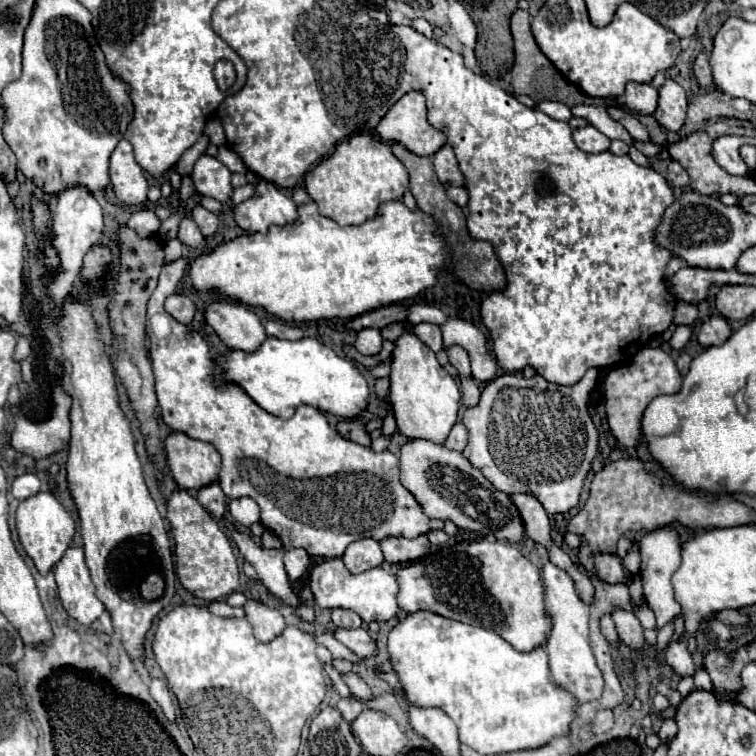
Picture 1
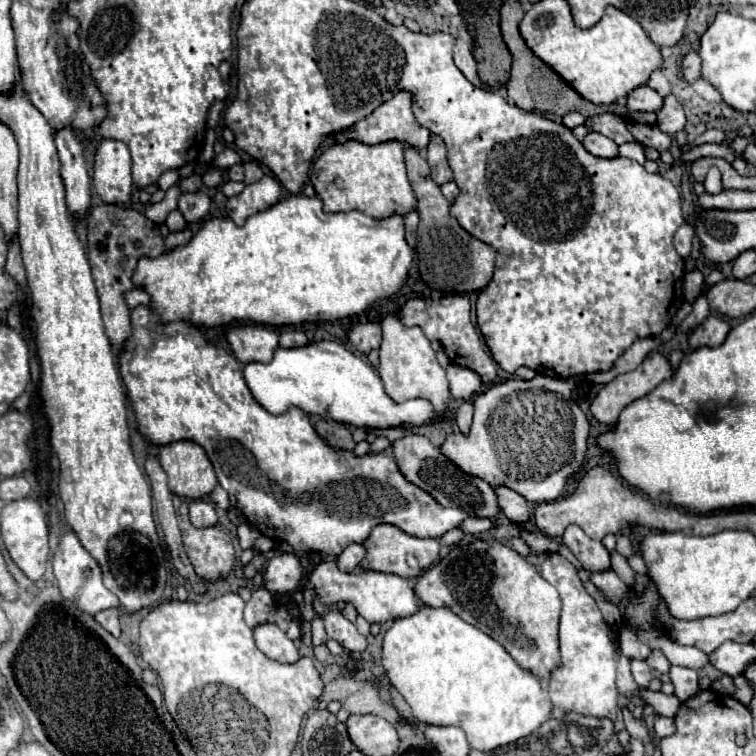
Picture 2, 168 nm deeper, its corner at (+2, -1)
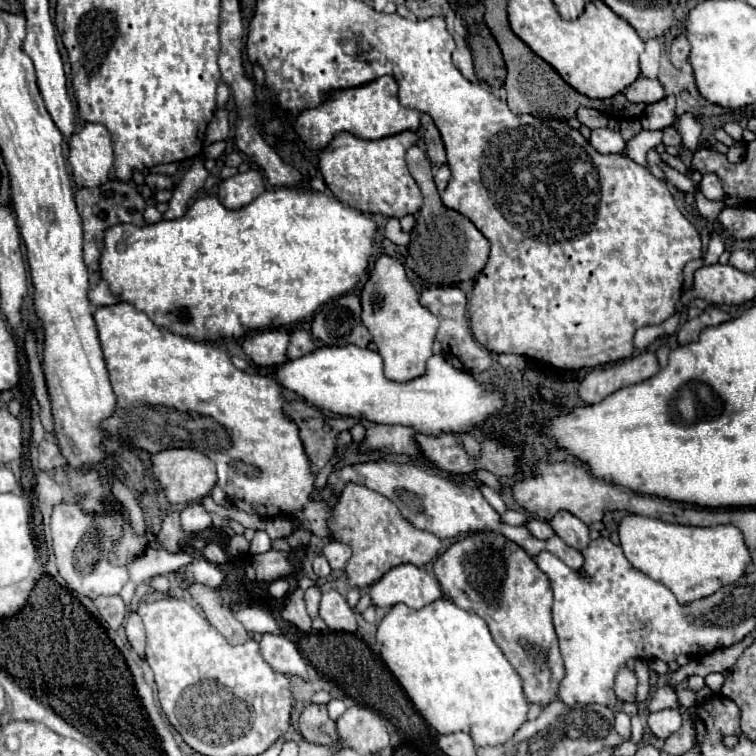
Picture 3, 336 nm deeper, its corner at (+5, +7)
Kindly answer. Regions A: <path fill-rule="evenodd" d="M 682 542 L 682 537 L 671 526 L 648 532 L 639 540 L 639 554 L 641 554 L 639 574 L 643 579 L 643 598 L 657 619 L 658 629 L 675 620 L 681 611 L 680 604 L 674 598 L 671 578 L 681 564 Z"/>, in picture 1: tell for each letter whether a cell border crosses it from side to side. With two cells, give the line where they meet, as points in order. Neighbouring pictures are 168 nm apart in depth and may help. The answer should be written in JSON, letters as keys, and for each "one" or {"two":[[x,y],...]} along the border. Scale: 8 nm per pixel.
{"A":"one"}

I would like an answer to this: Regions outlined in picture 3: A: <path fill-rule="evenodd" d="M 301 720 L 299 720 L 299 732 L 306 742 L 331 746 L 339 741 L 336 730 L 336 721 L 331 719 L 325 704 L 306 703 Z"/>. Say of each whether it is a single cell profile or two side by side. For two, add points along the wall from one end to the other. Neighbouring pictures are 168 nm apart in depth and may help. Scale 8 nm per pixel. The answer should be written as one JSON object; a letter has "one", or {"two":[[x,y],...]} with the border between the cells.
{"A":"one"}

